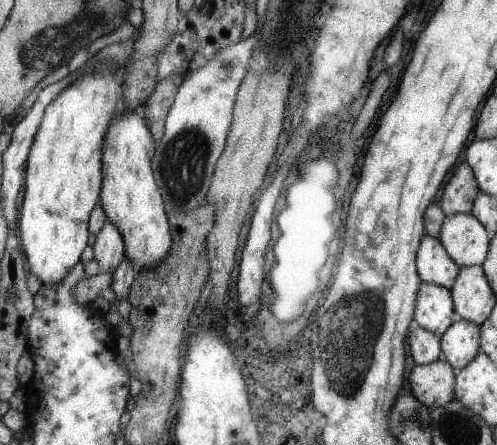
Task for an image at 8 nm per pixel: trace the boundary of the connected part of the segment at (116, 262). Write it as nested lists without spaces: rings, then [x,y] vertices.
[[[114,224],[106,226],[98,232],[93,245],[93,259],[101,268],[101,272],[112,273],[124,260],[125,248],[123,235]]]

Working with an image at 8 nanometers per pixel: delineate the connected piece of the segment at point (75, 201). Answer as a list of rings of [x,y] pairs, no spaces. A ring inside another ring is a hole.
[[[100,64],[94,74],[86,74],[76,80],[74,86],[66,86],[44,112],[43,122],[32,143],[25,168],[26,187],[18,230],[20,238],[23,239],[28,266],[44,286],[58,286],[70,274],[72,266],[75,266],[82,256],[82,250],[88,246],[88,218],[100,198],[100,182],[103,182],[100,156],[108,126],[112,124],[112,118],[116,118],[117,90],[120,86],[123,84],[118,79],[114,64]]]

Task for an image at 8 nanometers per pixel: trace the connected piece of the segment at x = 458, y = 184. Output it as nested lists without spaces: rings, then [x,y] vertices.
[[[462,162],[442,192],[444,214],[470,213],[479,196],[479,181],[468,162]]]

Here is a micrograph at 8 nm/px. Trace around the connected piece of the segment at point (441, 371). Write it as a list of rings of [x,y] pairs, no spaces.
[[[443,359],[414,365],[408,380],[407,390],[429,409],[440,408],[454,400],[454,370]]]

